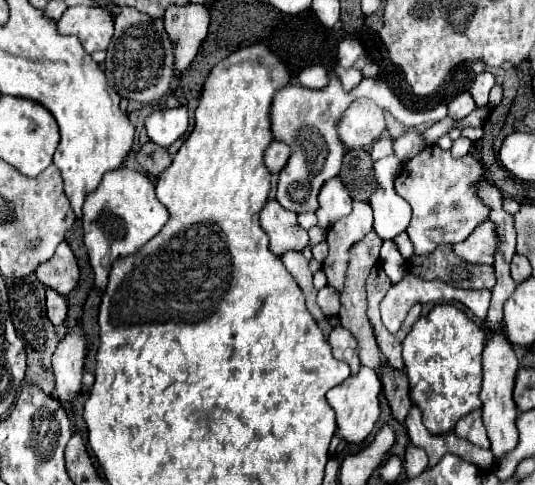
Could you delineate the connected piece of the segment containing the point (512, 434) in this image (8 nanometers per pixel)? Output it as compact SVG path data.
M488 332L486 334L486 346L482 350L482 370L484 370L484 380L482 380L480 400L482 400L484 426L486 426L488 438L492 442L490 450L496 458L500 458L502 454L510 452L518 444L518 430L516 430L518 412L516 412L516 404L512 398L514 378L518 372L518 358L504 332L494 332L494 334Z

